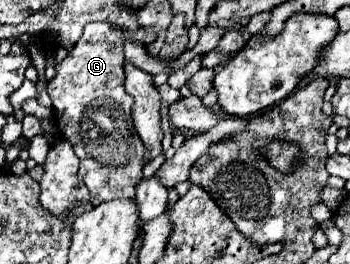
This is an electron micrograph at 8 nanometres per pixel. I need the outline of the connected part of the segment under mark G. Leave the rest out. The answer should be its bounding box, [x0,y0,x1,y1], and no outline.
[49,22,145,204]

